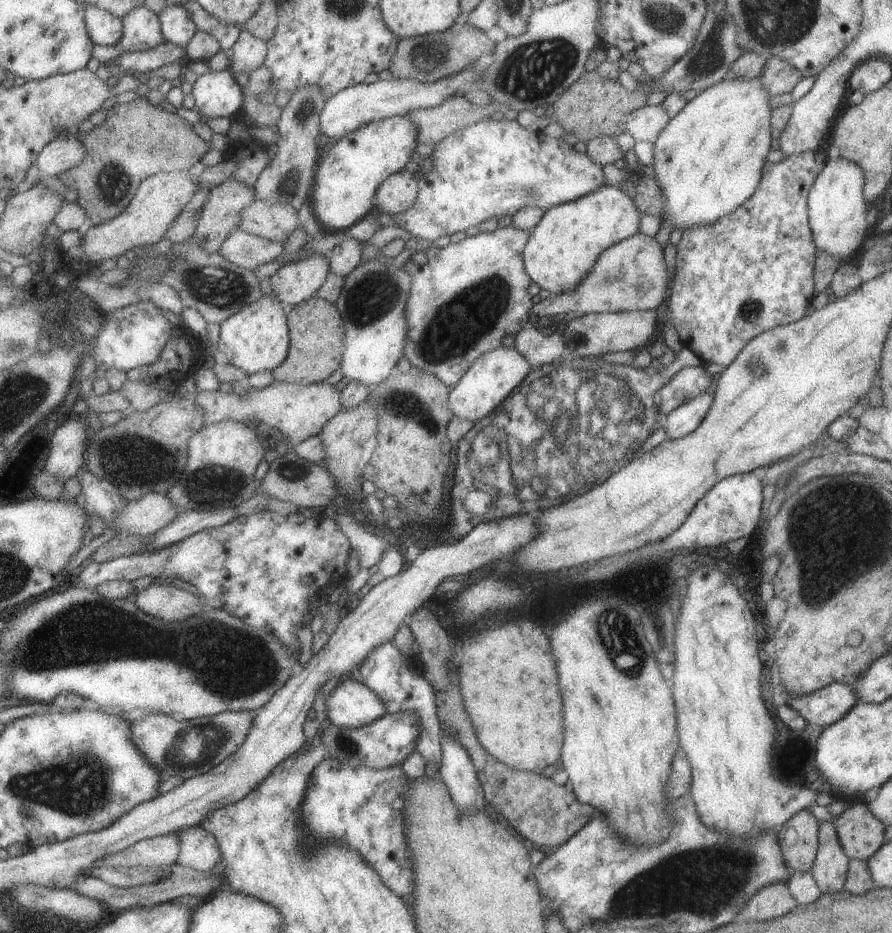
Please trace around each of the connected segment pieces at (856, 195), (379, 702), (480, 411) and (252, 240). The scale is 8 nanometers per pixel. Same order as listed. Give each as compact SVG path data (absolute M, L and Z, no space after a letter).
M839 157L827 160L809 190L806 208L811 240L816 252L825 252L839 264L844 263L853 251L862 247L865 238L865 217L869 207L863 200L864 176L857 168Z
M356 677L342 679L327 698L328 720L340 727L358 729L387 713L383 699Z
M504 344L498 349L481 355L461 379L461 382L450 392L450 407L456 416L468 421L479 422L490 415L501 402L513 394L513 390L531 374L531 361L517 348L507 348Z
M237 228L222 244L220 253L233 264L254 271L257 266L275 260L283 250L286 245L281 241L270 241Z

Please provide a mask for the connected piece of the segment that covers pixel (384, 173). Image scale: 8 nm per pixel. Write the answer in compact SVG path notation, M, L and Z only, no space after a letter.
M409 115L392 116L370 122L337 142L329 143L319 163L315 192L309 202L321 228L328 233L347 230L369 214L375 213L377 191L382 182L406 168L419 143L418 126Z

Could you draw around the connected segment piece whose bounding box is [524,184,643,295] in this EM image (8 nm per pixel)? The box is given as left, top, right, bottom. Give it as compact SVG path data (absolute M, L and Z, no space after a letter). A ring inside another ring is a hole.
M607 184L578 200L551 207L541 223L531 231L524 253L527 273L533 282L551 295L573 292L607 248L638 234L642 216L632 198L619 187Z

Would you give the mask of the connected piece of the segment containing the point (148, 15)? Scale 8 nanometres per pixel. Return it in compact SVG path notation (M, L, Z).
M143 5L124 18L124 33L120 40L123 52L148 51L163 43L166 38L160 15Z

